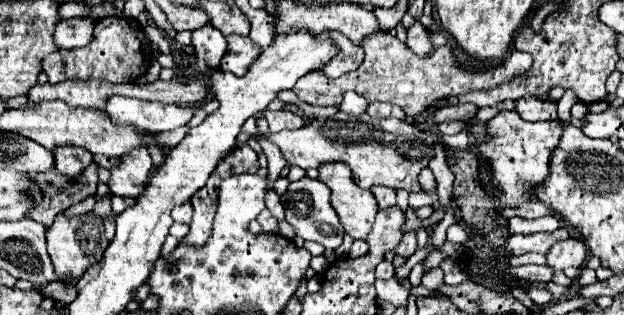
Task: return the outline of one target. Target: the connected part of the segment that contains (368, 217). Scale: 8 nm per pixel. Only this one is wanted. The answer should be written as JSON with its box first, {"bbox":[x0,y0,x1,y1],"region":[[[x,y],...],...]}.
{"bbox":[318,162,378,240],"region":[[[340,162],[320,166],[318,180],[328,184],[332,190],[332,208],[338,212],[346,234],[350,234],[354,240],[364,240],[378,212],[372,192],[358,188],[352,180],[350,168]]]}

